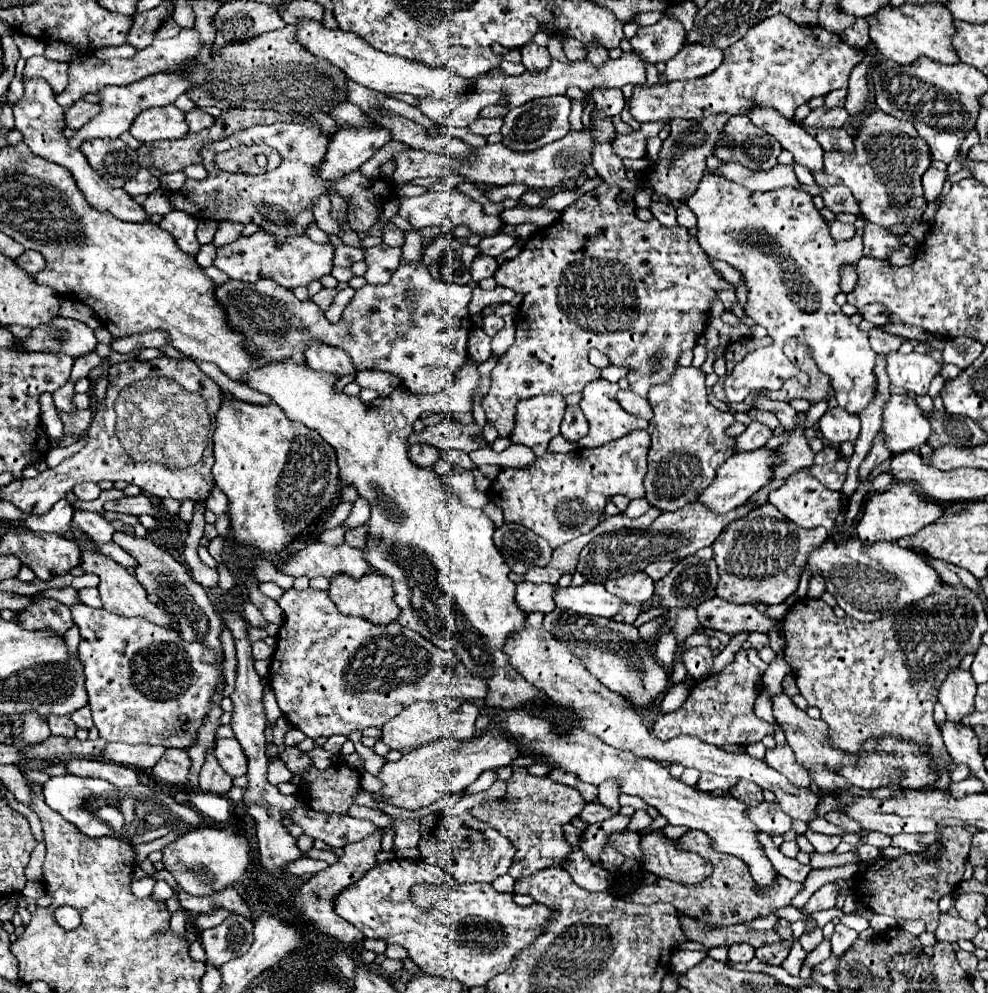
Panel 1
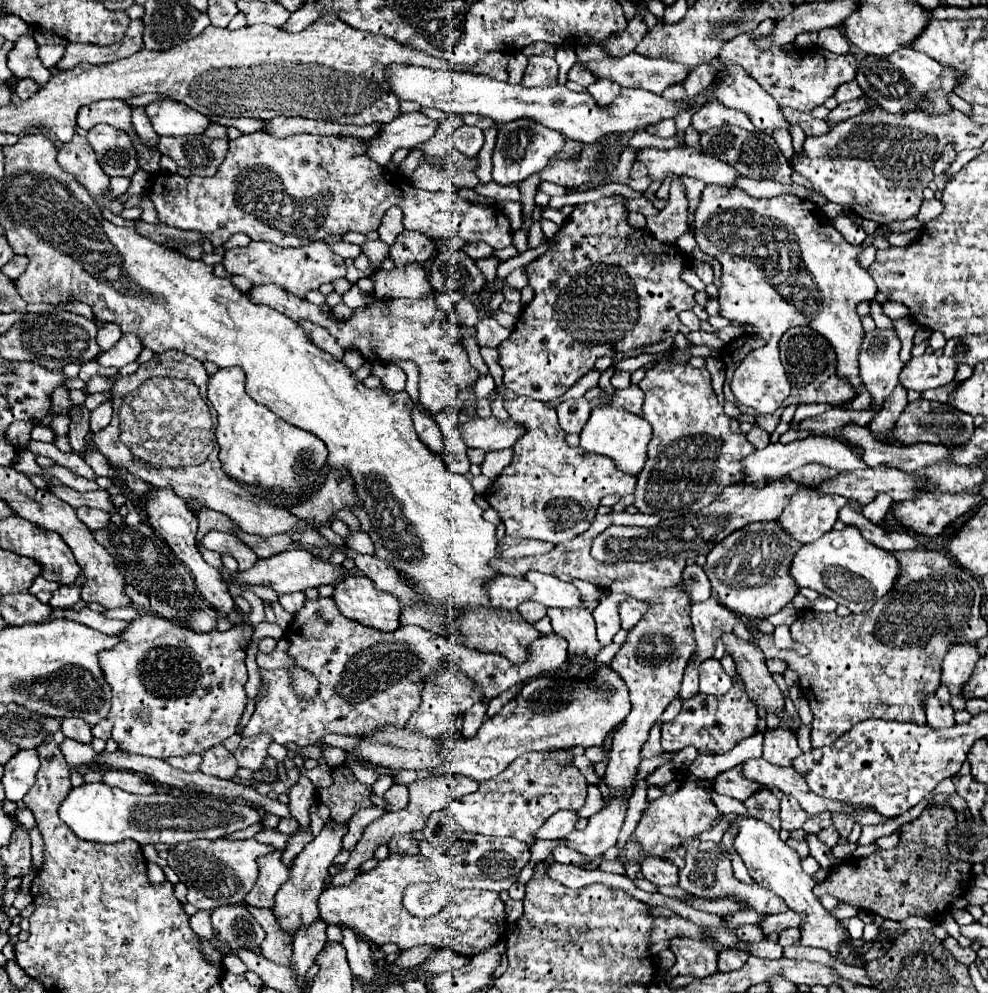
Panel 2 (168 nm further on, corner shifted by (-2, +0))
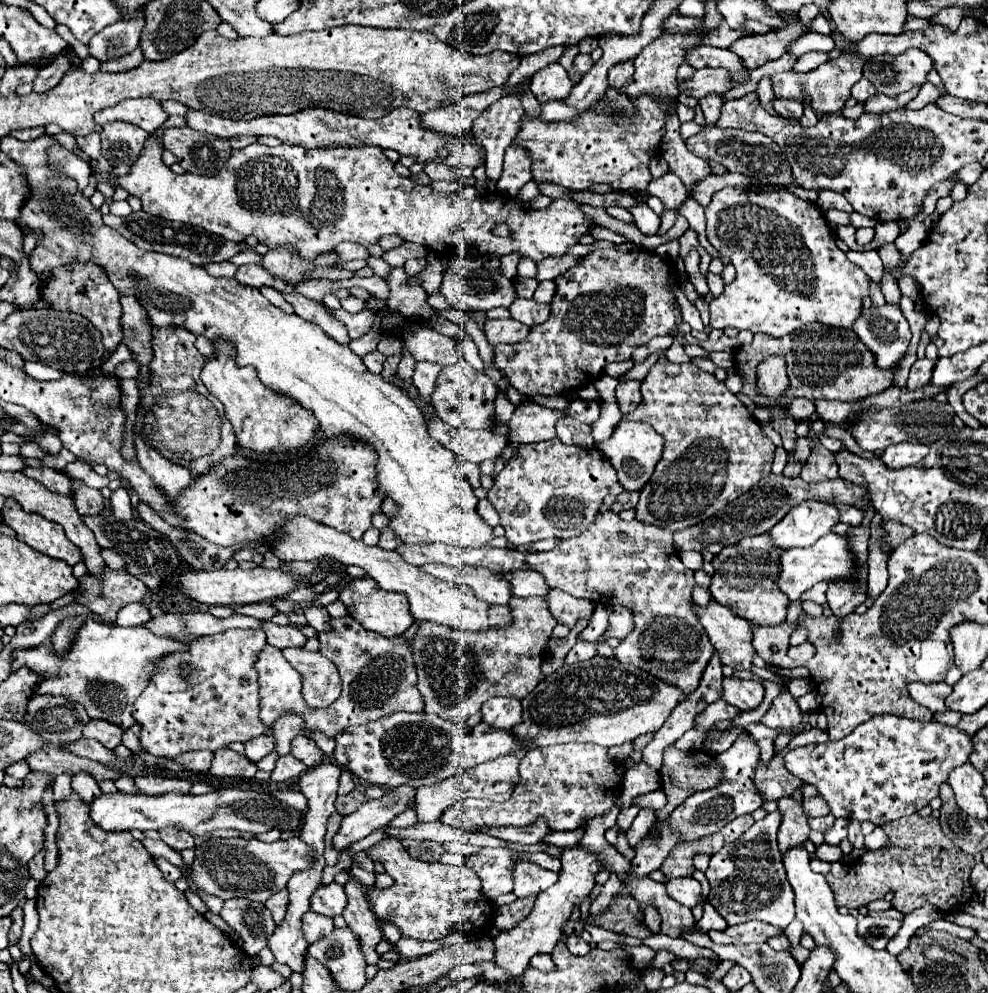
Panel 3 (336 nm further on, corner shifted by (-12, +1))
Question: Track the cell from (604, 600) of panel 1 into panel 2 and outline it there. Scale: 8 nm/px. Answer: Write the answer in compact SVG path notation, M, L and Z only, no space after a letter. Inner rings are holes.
M536 570L528 572L524 578L536 586L532 600L544 604L546 608L586 608L580 592L570 582L562 582L550 574L542 574Z

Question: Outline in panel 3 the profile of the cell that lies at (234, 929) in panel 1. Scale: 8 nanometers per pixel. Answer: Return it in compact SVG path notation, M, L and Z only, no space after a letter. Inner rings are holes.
M232 897L224 901L224 907L220 911L220 917L236 929L240 939L244 941L244 951L248 955L256 955L262 947L268 943L268 935L276 929L270 911L264 907L264 903Z

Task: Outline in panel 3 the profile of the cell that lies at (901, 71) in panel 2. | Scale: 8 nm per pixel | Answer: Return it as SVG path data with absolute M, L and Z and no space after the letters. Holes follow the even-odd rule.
M908 49L902 55L880 55L876 59L866 59L864 77L876 87L878 93L898 95L914 85L926 81L932 69L932 59L924 51Z

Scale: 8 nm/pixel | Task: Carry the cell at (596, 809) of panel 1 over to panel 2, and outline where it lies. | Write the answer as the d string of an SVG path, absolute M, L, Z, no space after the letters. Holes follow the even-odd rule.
M562 810L556 812L550 820L546 820L546 824L538 830L536 838L564 838L566 834L576 830L576 822L578 822L578 814L572 810Z

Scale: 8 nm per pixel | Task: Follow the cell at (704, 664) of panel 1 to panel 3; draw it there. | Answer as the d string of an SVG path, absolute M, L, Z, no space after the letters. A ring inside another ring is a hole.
M724 677L724 693L722 699L734 705L740 711L756 709L764 699L764 687L760 681L752 679L736 679Z

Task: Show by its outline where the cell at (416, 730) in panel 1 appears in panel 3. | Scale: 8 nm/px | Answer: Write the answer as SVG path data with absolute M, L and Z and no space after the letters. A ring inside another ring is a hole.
M510 597L508 607L512 611L512 623L502 629L488 629L480 633L460 631L442 627L438 623L420 621L418 631L412 639L412 657L418 671L418 691L422 693L426 701L428 713L436 713L442 719L466 723L474 713L480 711L482 703L490 697L516 697L524 699L542 679L542 663L544 663L544 647L552 635L552 629L556 627L556 619L552 619L548 605L544 603L544 597Z

